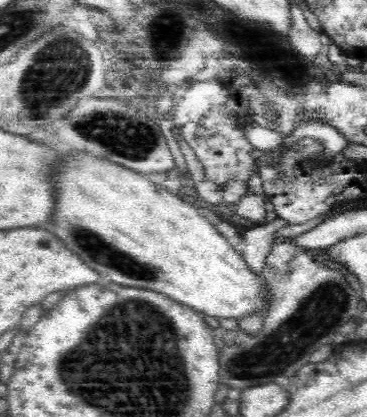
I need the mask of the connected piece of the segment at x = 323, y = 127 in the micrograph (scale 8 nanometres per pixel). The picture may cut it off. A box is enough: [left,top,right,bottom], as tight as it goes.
[281,123,348,162]

